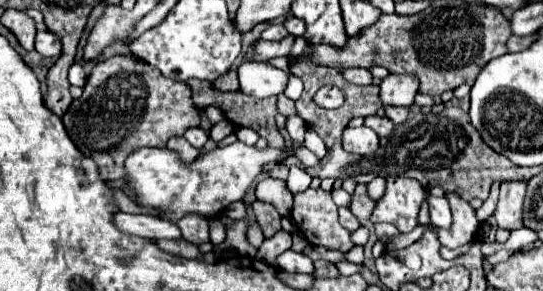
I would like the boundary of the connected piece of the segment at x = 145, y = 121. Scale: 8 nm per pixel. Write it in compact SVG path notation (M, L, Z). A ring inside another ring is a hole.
M115 55L95 65L87 85L83 87L83 95L71 103L63 115L63 123L71 141L97 163L101 179L115 181L123 177L123 157L127 157L137 147L163 147L169 137L183 135L189 127L199 125L199 111L191 101L191 89L185 81L171 81L163 77L159 69L147 63L139 63L133 57Z

